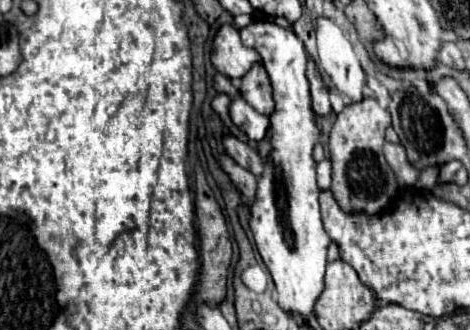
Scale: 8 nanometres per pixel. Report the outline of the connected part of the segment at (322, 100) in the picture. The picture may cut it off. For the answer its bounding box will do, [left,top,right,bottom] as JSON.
[310,61,330,115]

